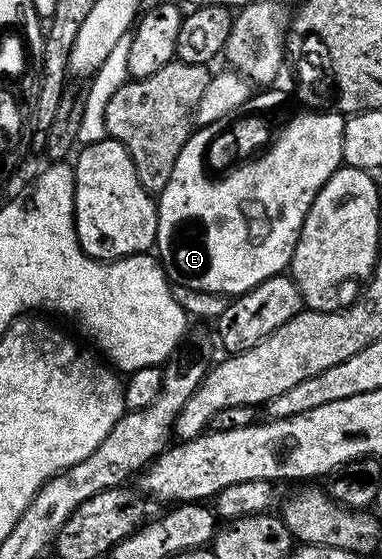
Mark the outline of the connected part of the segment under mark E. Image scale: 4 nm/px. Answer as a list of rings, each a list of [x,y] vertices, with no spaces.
[[[317,110],[308,120],[296,120],[284,134],[284,140],[276,144],[272,156],[260,158],[260,164],[252,164],[252,168],[244,168],[244,172],[236,172],[232,180],[223,180],[220,184],[208,184],[208,180],[204,180],[199,160],[209,140],[208,132],[214,131],[216,124],[205,124],[193,131],[186,146],[182,146],[182,154],[178,154],[178,162],[174,162],[170,182],[166,182],[156,200],[158,230],[154,252],[172,284],[235,298],[258,286],[258,282],[281,275],[291,265],[302,222],[318,190],[322,190],[344,159],[345,117],[339,111],[331,111]]]

